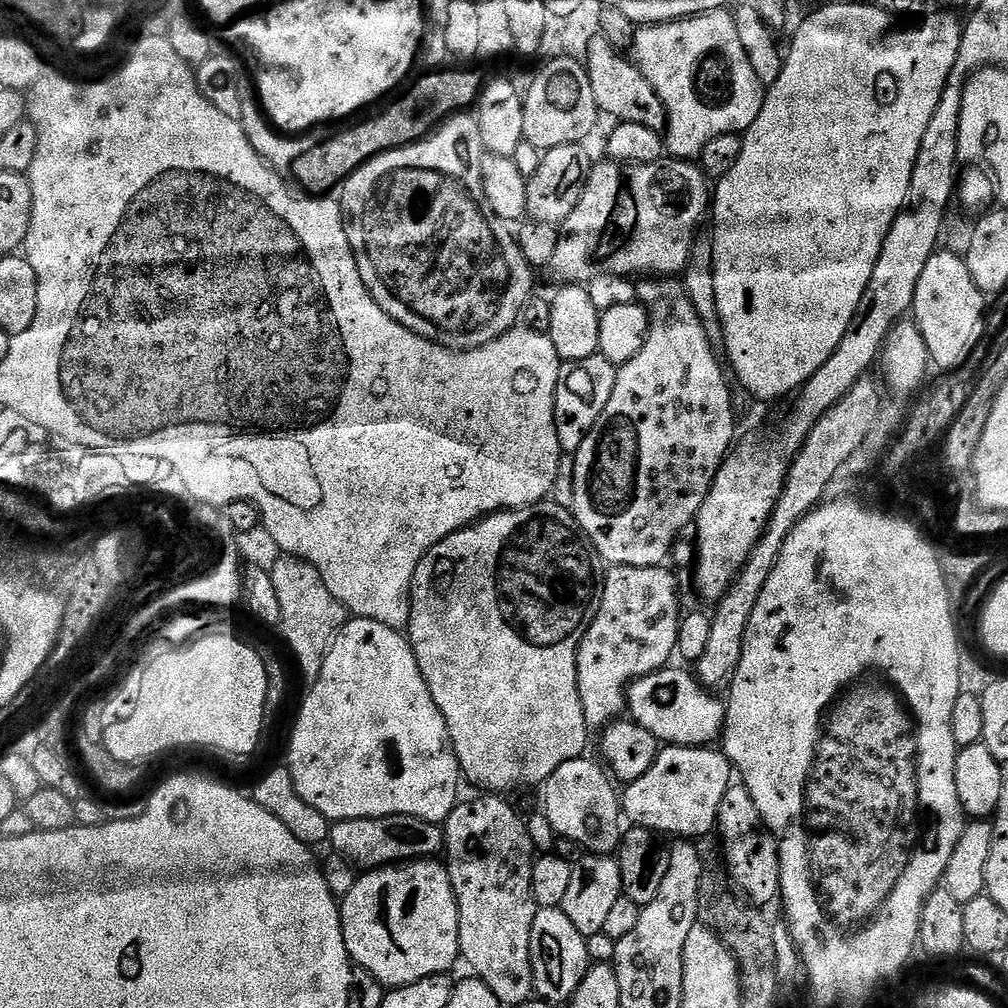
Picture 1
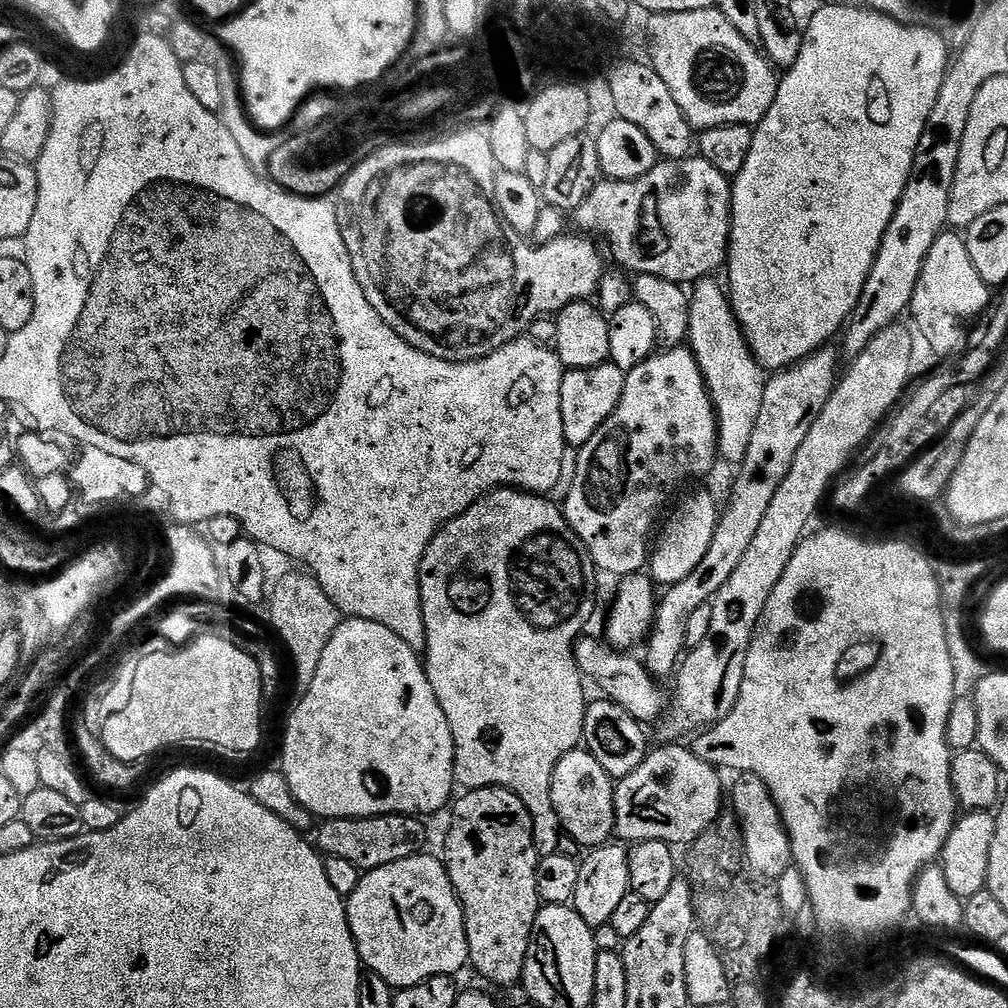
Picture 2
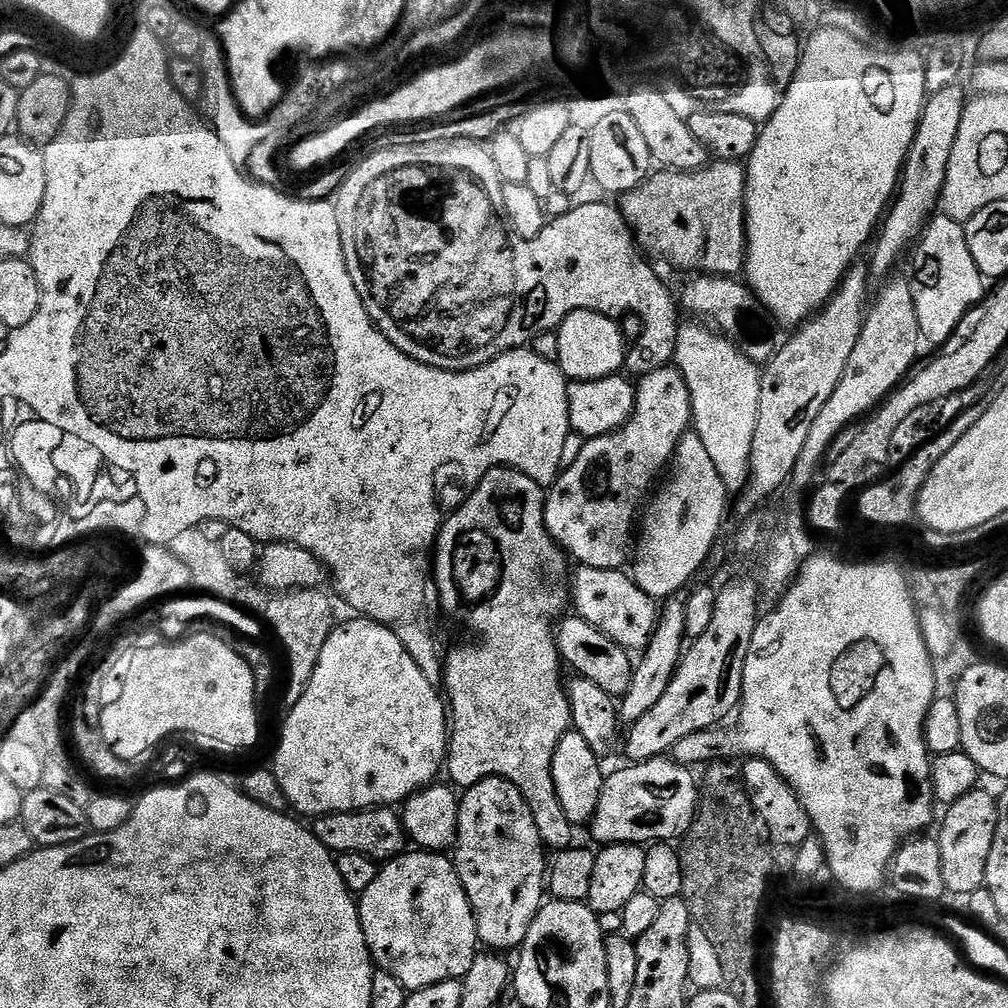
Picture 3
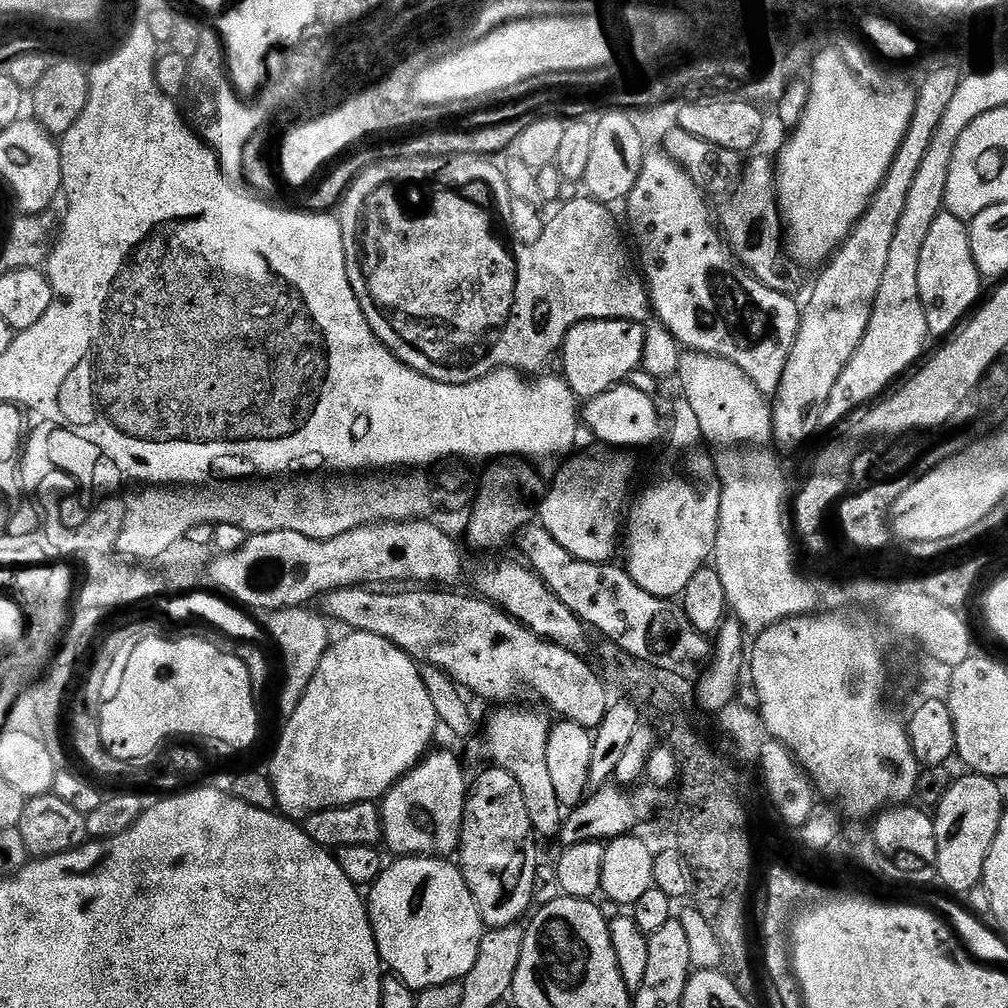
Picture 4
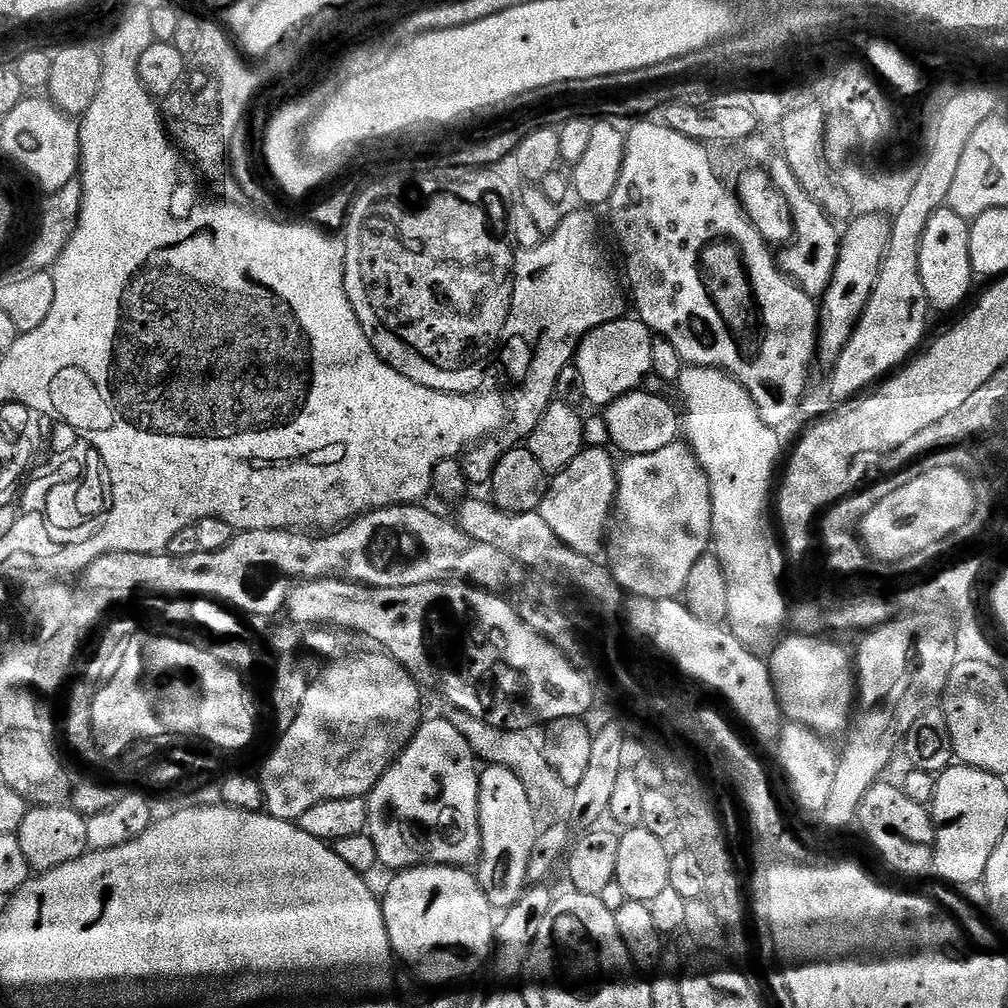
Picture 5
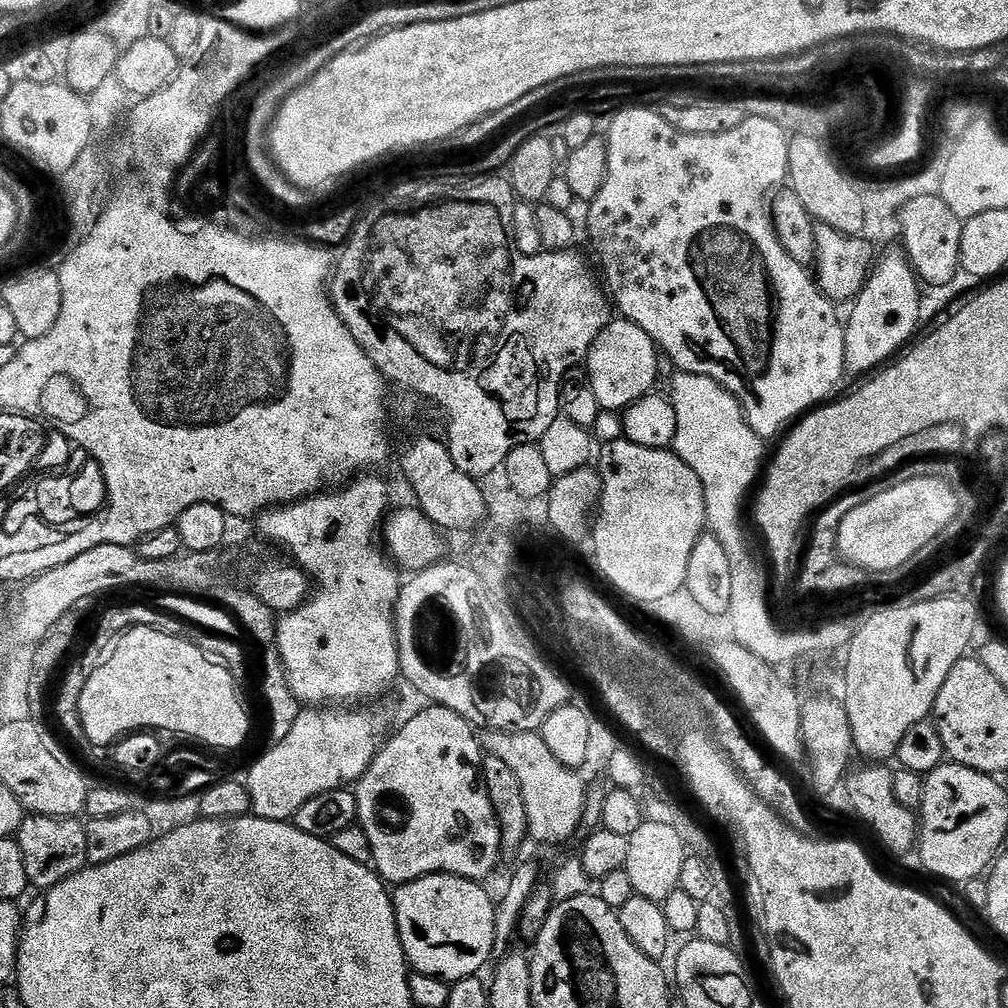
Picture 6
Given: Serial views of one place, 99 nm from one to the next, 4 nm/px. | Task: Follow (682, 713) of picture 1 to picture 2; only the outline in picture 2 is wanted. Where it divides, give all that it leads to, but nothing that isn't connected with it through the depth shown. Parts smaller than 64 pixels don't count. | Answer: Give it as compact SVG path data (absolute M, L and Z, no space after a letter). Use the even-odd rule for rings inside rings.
M581 638L576 642L576 661L581 673L589 681L592 680L601 688L607 699L613 700L626 714L630 714L635 720L641 722L659 721L666 711L666 696L664 700L664 688L659 679L648 671L643 659L632 657L625 651L608 647L607 643L599 639L588 640Z

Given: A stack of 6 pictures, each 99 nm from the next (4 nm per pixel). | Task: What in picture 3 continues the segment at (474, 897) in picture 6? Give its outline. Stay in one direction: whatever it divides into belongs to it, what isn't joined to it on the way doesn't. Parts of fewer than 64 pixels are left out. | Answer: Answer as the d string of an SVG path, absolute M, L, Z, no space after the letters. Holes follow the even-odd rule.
M408 850L389 860L377 871L373 884L359 893L358 907L360 910L360 925L362 926L362 934L366 934L366 946L372 955L372 963L381 972L389 972L394 974L394 978L398 978L398 982L402 982L402 986L407 988L409 992L417 992L426 986L434 986L434 982L446 982L447 980L463 980L470 966L474 965L474 960L478 953L478 941L476 939L476 919L472 913L470 902L466 898L466 890L462 886L462 882L456 873L456 865L451 859L448 860L444 854L437 854L432 850Z

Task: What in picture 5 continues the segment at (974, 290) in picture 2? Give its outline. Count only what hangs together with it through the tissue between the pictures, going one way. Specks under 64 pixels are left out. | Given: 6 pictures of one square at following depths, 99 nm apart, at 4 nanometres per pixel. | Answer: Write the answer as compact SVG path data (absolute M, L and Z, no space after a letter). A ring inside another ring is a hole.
M948 207L939 208L926 222L920 247L920 273L922 286L928 295L929 305L940 312L956 308L968 296L972 288L974 273L970 262L970 242L968 241L969 221L964 220Z

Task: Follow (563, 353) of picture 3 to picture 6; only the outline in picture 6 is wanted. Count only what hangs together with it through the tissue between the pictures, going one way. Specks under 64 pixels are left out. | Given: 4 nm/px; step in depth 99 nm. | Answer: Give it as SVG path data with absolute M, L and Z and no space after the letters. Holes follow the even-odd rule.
M623 318L608 323L606 330L598 334L594 346L588 351L586 361L587 384L592 388L601 409L620 414L634 402L649 395L660 376L660 357L656 344L650 334L642 330L642 326L634 326L634 322Z

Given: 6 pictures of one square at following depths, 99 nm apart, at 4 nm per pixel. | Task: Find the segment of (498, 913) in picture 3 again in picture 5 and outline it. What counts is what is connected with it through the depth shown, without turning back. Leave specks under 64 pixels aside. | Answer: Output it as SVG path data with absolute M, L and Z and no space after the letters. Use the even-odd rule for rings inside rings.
M487 765L480 773L478 786L478 822L482 830L480 858L474 868L476 881L482 886L493 909L507 910L526 891L526 866L530 866L530 850L538 835L537 805L530 802L526 786L506 766Z

